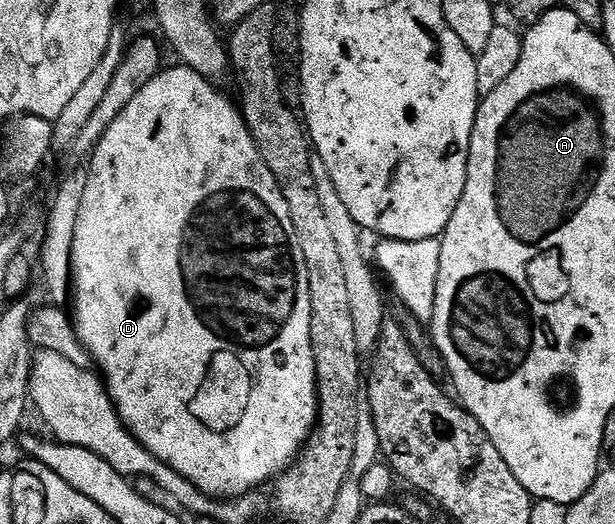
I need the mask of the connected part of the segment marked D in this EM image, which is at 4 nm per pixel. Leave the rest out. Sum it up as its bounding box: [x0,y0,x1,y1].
[70,64,318,498]

